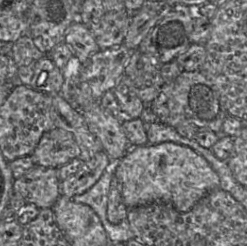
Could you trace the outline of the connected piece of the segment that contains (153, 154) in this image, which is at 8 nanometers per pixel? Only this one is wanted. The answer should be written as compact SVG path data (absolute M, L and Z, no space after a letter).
M171 142L131 148L117 165L114 178L120 185L124 204L130 209L163 202L186 213L220 187L218 174L204 157L187 146Z

